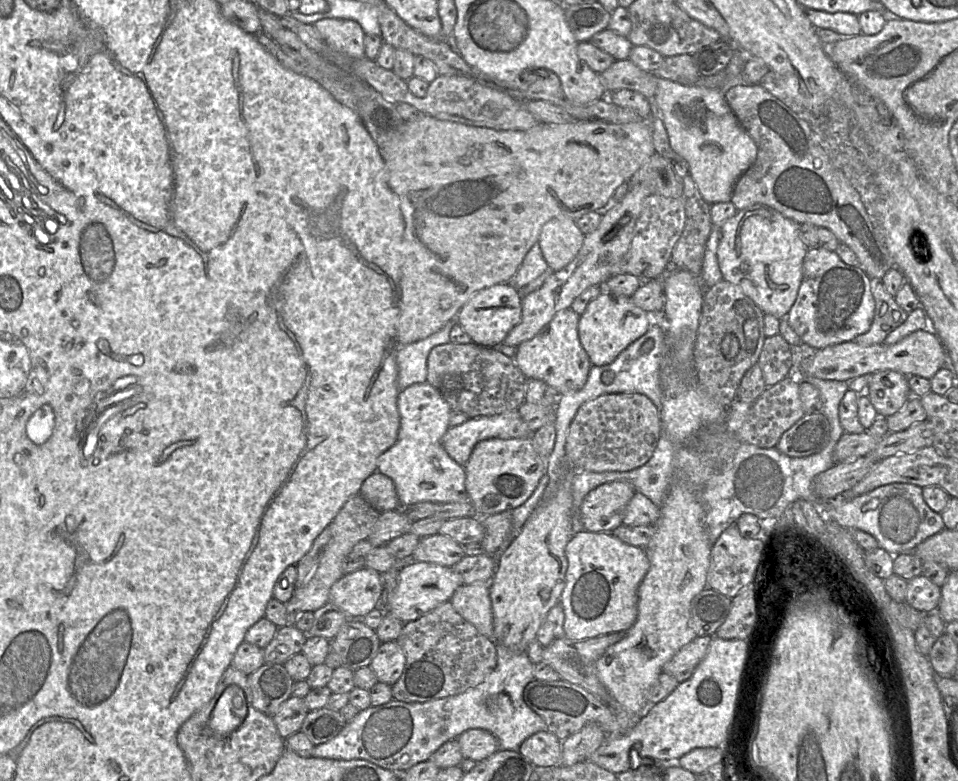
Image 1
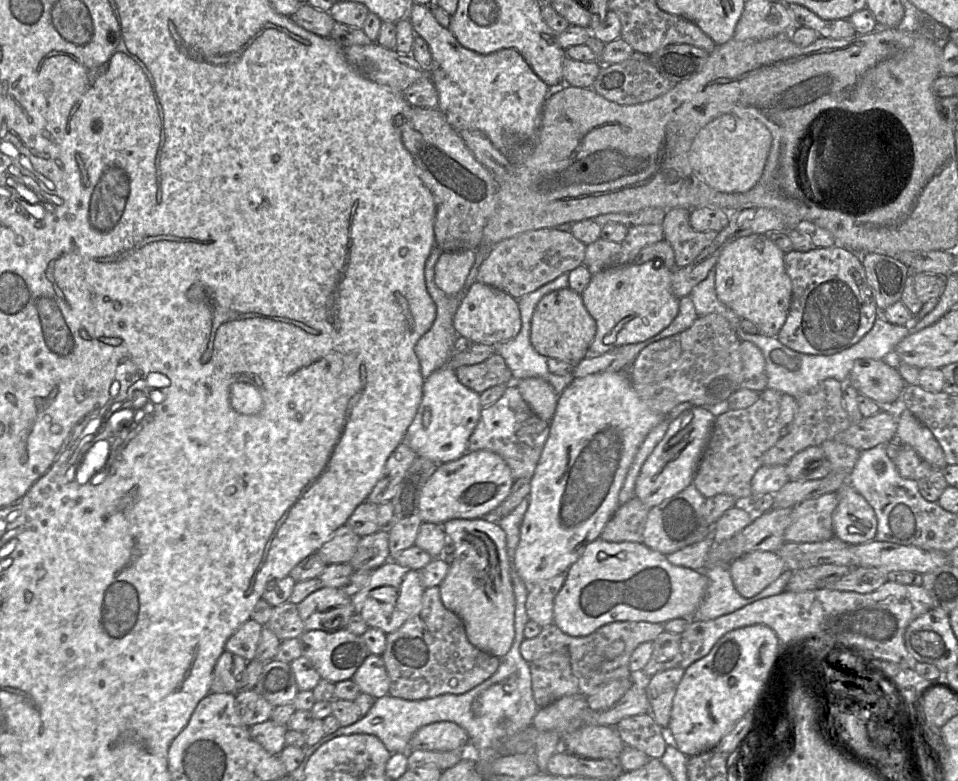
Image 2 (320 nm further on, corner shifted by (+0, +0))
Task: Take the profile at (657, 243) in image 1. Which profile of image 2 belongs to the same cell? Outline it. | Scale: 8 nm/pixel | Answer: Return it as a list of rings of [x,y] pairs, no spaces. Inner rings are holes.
[[[662,224],[628,227],[624,240],[612,242],[599,238],[587,245],[583,265],[595,274],[604,269],[632,263],[646,246],[664,239]]]

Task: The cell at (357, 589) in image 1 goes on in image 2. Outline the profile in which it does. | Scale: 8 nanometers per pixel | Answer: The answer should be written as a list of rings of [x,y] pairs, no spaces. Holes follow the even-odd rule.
[[[322,587],[308,595],[298,607],[305,631],[337,632],[346,628],[355,613],[352,597],[341,588]]]

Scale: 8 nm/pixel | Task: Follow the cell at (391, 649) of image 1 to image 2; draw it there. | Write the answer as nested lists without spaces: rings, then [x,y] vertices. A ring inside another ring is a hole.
[[[369,654],[351,678],[361,693],[379,699],[389,694],[390,679],[381,655]]]

